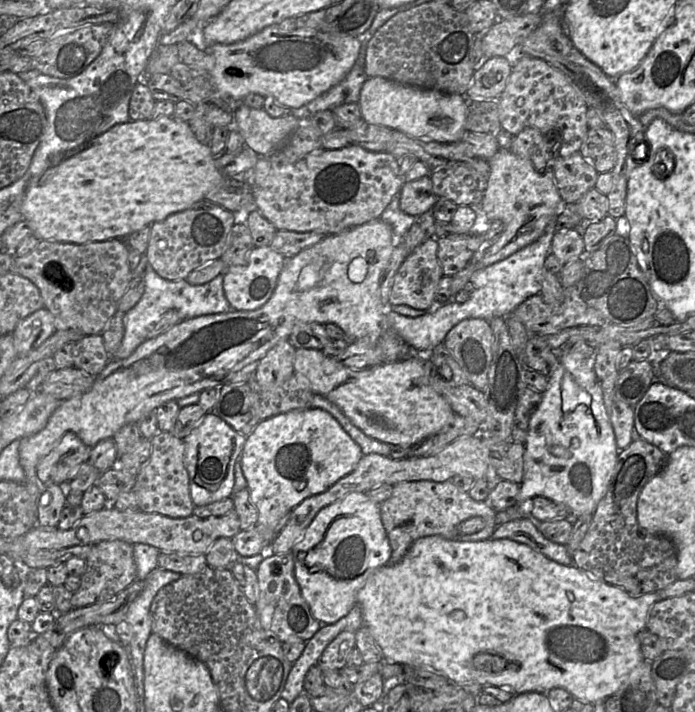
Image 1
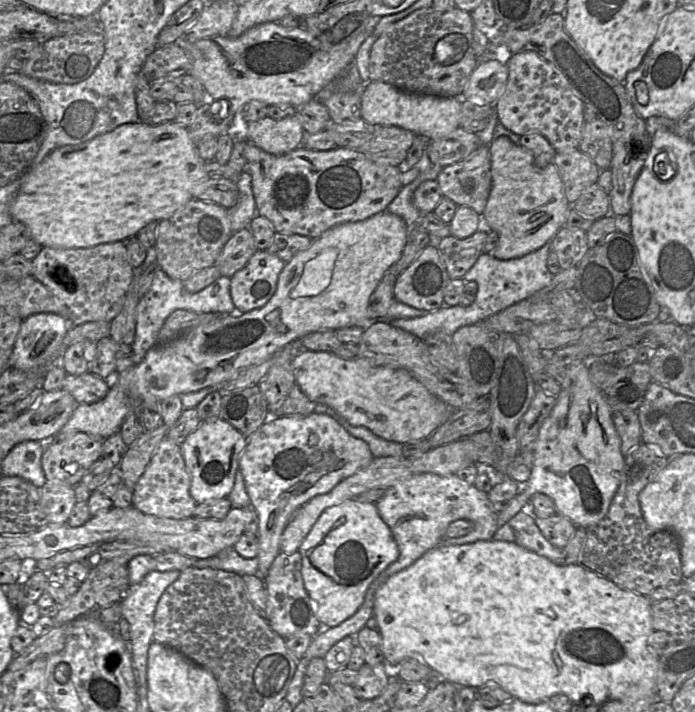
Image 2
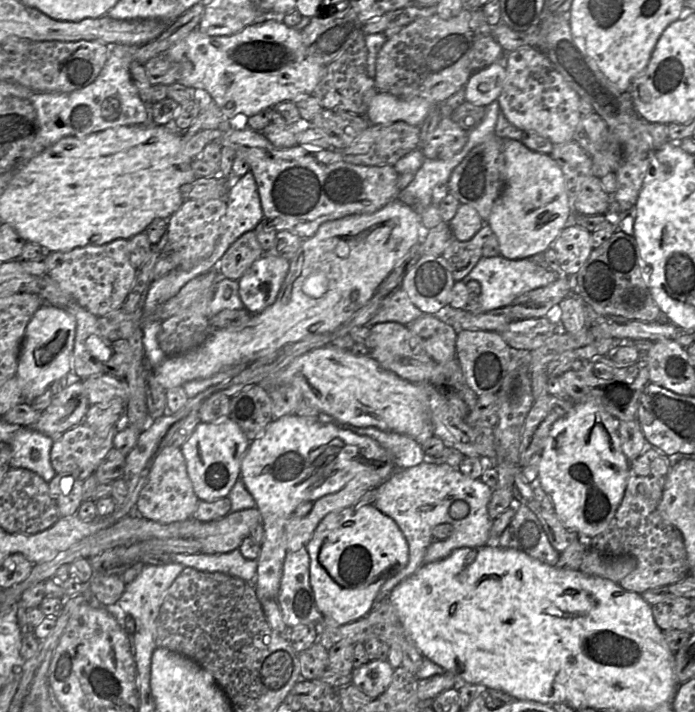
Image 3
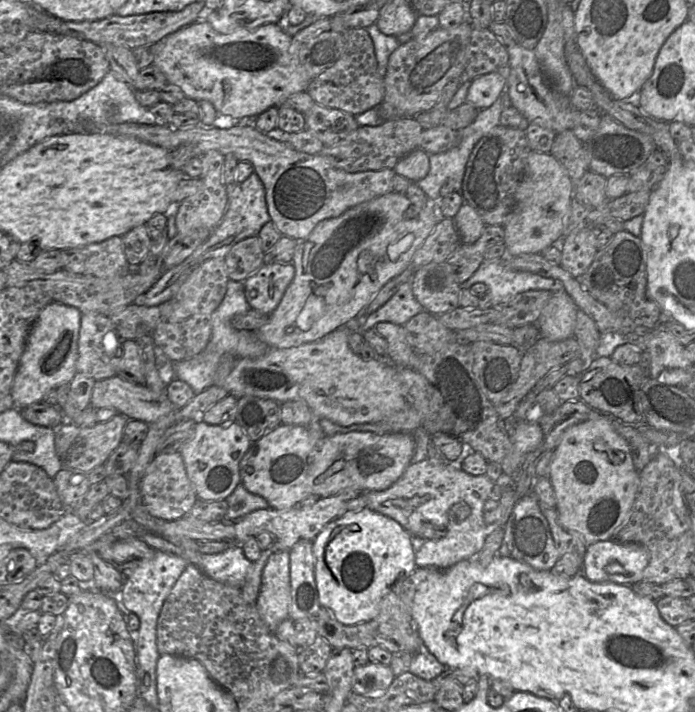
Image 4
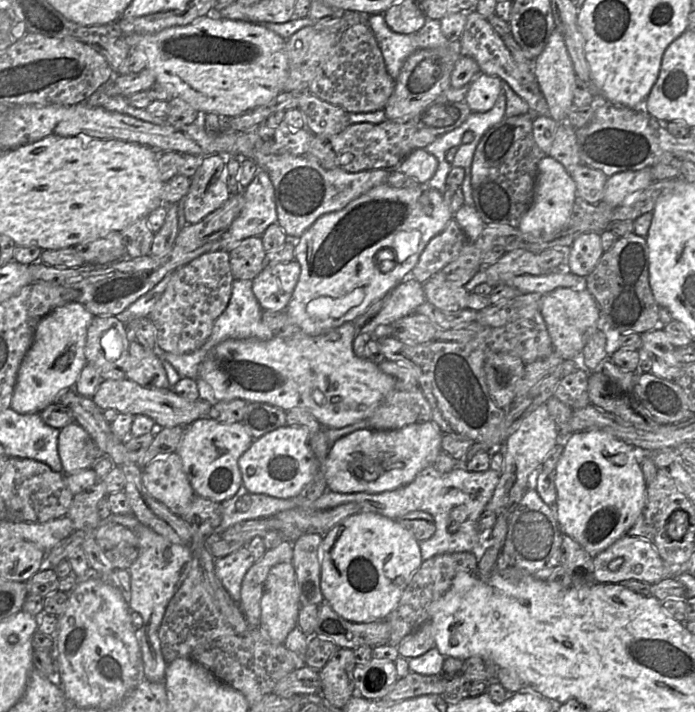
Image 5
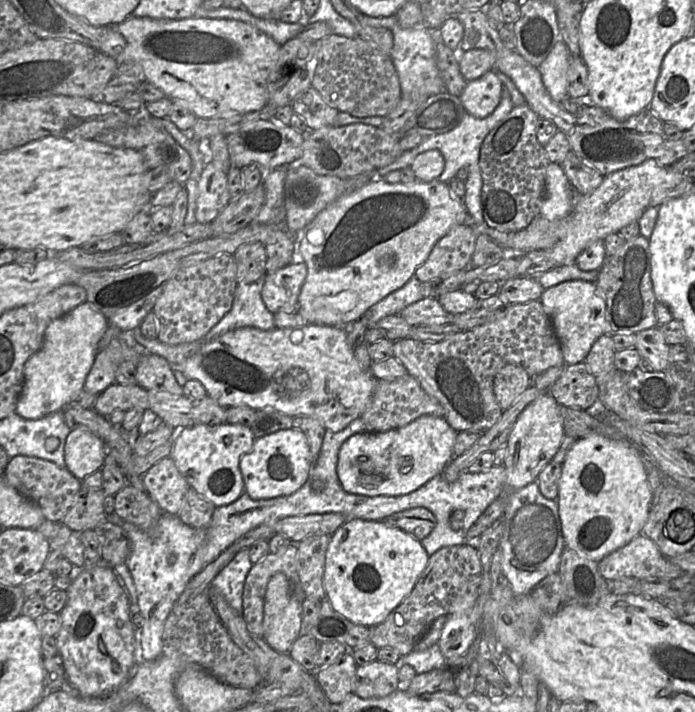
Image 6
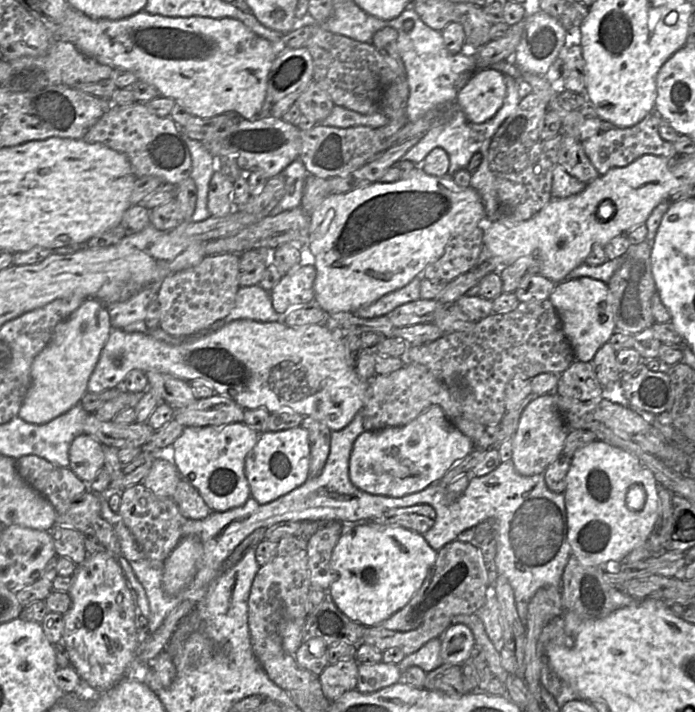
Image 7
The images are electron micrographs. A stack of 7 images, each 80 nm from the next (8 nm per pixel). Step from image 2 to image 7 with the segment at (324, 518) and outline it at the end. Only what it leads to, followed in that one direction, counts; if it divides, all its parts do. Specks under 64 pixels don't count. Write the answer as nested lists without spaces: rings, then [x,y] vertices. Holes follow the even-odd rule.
[[[358,523],[343,525],[343,532],[333,549],[330,566],[333,581],[328,595],[351,620],[372,627],[390,618],[402,609],[422,586],[434,565],[437,551],[430,547],[422,534],[406,528]]]

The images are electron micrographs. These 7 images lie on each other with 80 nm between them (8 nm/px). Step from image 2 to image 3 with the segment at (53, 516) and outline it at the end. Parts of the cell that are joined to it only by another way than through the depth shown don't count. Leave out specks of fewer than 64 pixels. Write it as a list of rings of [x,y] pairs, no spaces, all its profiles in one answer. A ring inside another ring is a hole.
[[[59,473],[48,482],[49,493],[55,500],[60,517],[76,515],[83,502],[84,481],[69,473]]]

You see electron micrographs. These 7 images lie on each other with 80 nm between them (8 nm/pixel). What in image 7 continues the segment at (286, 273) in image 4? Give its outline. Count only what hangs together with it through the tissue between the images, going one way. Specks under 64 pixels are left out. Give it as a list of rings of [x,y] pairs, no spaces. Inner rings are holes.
[[[298,265],[282,276],[269,292],[274,310],[284,315],[290,309],[314,299],[316,269],[312,265]]]

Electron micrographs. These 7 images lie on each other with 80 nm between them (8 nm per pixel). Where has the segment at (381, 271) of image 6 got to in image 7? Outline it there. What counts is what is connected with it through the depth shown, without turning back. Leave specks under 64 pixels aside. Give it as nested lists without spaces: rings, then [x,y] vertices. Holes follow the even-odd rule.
[[[416,165],[407,177],[391,183],[382,183],[376,181],[354,191],[344,194],[329,194],[326,198],[309,214],[310,224],[308,229],[307,243],[310,253],[314,258],[314,267],[316,277],[314,281],[314,300],[328,314],[339,312],[353,313],[359,308],[369,305],[382,296],[398,290],[410,283],[419,273],[421,273],[429,264],[437,261],[444,253],[445,247],[449,240],[470,232],[481,226],[486,218],[484,204],[480,195],[471,186],[460,187],[454,180],[453,176],[444,175],[436,177],[426,174],[419,165]]]

